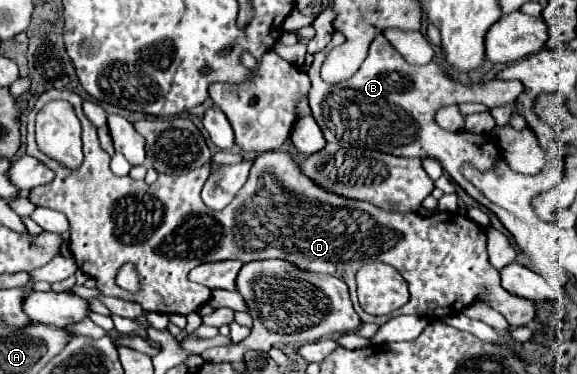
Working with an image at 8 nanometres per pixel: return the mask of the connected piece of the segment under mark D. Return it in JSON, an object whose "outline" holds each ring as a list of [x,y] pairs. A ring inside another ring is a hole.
{"outline":[[[50,89],[42,97],[38,97],[34,109],[28,113],[26,153],[40,159],[42,163],[48,163],[48,167],[54,169],[56,173],[52,183],[34,187],[30,191],[30,201],[38,207],[48,207],[66,215],[70,223],[70,251],[74,255],[78,269],[90,279],[94,279],[96,289],[102,291],[104,295],[140,303],[144,311],[158,311],[166,315],[170,313],[188,315],[192,311],[198,311],[202,305],[206,305],[210,299],[210,289],[200,283],[192,283],[188,279],[188,273],[200,263],[222,261],[222,259],[238,259],[242,263],[256,261],[256,259],[286,259],[296,267],[302,267],[304,271],[326,273],[326,275],[344,279],[344,283],[350,287],[350,297],[356,311],[362,311],[356,297],[356,283],[354,283],[356,271],[368,261],[382,261],[392,265],[408,281],[408,287],[410,287],[410,301],[396,310],[396,316],[418,315],[418,317],[442,319],[454,313],[462,313],[462,309],[466,309],[470,303],[484,299],[492,309],[496,309],[506,317],[512,329],[524,327],[534,319],[534,303],[528,299],[518,299],[518,295],[510,295],[500,285],[500,275],[488,261],[484,227],[480,227],[478,223],[470,221],[464,215],[448,213],[448,211],[446,213],[436,211],[428,217],[422,217],[418,213],[398,215],[392,211],[382,211],[370,203],[354,203],[352,199],[338,199],[338,195],[330,195],[328,191],[314,187],[314,183],[310,183],[310,179],[306,179],[306,175],[298,171],[298,163],[292,161],[292,157],[282,151],[270,151],[270,153],[258,155],[254,159],[250,179],[246,181],[242,191],[238,191],[236,199],[226,209],[214,211],[214,209],[208,209],[200,199],[200,189],[208,179],[208,165],[202,165],[178,177],[160,173],[156,183],[152,185],[148,185],[146,181],[134,181],[132,177],[118,177],[110,171],[110,157],[100,149],[96,127],[82,113],[82,97],[72,91]],[[52,99],[70,101],[82,123],[84,161],[78,169],[64,167],[56,159],[50,159],[48,155],[44,155],[36,145],[36,139],[34,139],[36,113]],[[124,263],[132,263],[136,267],[136,273],[140,279],[140,289],[136,293],[116,285],[116,273]]]}

